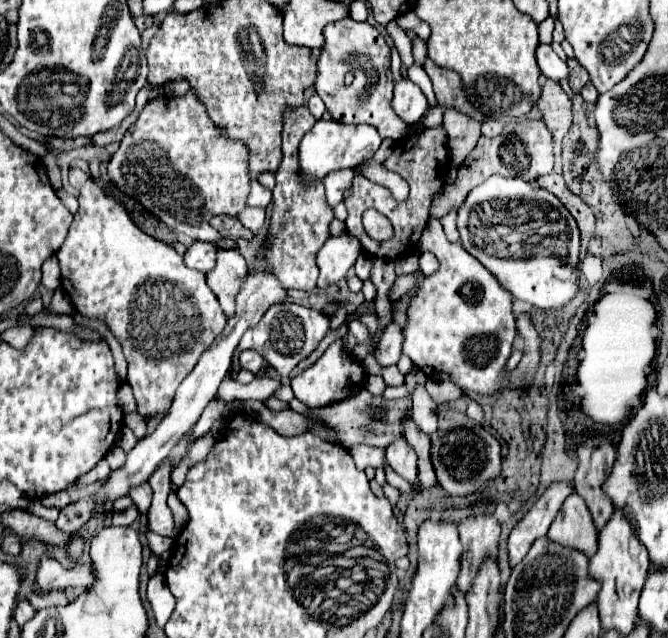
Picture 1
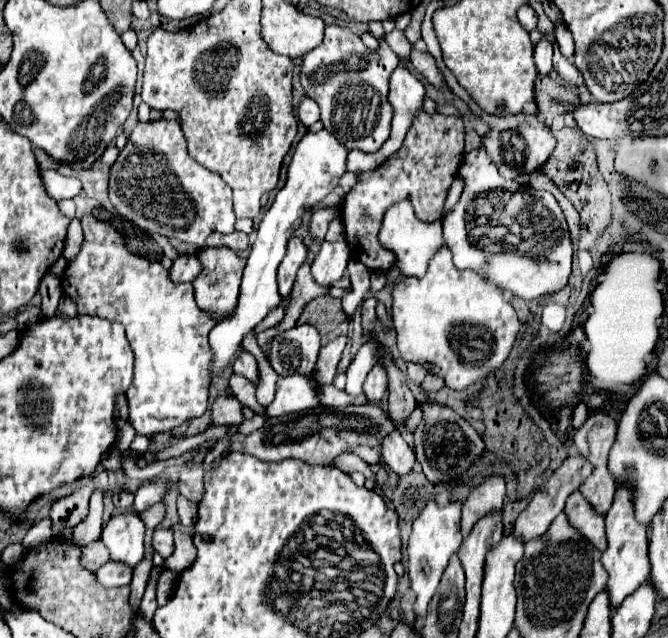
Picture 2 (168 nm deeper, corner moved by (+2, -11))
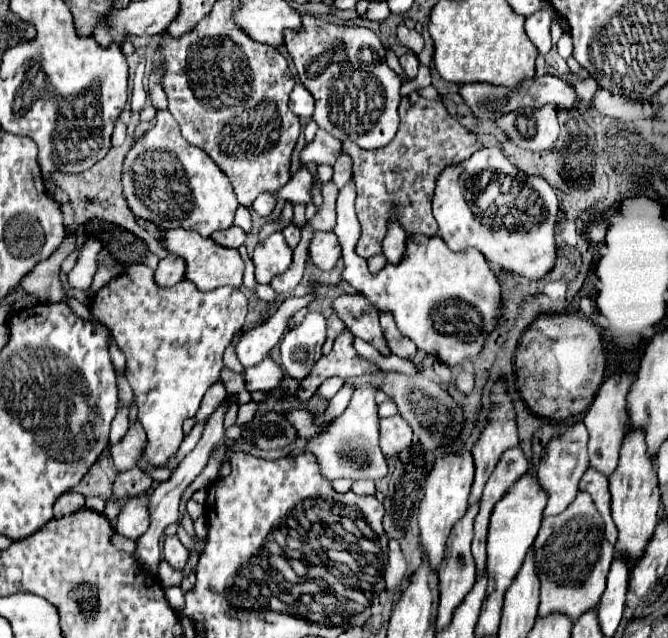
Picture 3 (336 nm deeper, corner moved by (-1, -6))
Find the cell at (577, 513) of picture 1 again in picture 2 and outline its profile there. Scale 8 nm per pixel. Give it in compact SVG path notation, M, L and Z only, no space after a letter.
M576 489L564 507L568 521L576 527L588 541L592 541L600 551L606 549L606 533L604 533L604 515L596 513L596 509L584 501L584 495Z

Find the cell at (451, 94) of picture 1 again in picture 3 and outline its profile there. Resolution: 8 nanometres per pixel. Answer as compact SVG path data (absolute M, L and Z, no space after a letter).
M399 26L397 28L397 36L399 36L403 46L407 46L415 54L421 54L425 44L423 44L423 38L421 38L421 34L417 30L409 30L407 26Z

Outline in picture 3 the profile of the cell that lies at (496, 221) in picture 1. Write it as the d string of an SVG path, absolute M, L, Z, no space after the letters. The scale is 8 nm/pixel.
M481 148L467 162L455 168L447 168L441 174L433 196L433 216L439 224L441 238L453 252L475 248L489 260L493 268L519 274L527 280L543 280L555 268L559 258L561 248L555 240L559 222L559 198L555 190L539 176L523 176L521 172L513 172L513 164L499 148Z

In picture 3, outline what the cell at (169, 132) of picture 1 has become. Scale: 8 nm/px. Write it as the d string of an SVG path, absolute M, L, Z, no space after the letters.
M167 110L157 112L157 124L137 138L125 156L121 188L133 216L151 220L163 230L195 230L203 238L215 230L231 228L239 206L229 178L207 152L183 140L177 122Z

